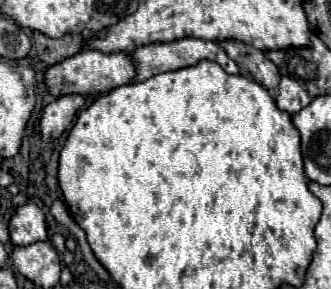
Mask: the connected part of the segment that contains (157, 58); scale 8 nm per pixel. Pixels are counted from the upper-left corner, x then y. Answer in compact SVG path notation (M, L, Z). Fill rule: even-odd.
M181 38L181 40L173 40L173 42L157 42L157 44L139 46L129 58L133 60L133 66L135 66L135 82L145 82L151 76L161 74L161 72L169 72L169 70L179 70L179 68L193 66L193 64L197 64L203 58L219 62L219 66L227 74L241 74L239 66L225 54L225 50L219 44L207 42L207 40L199 40L199 38Z

